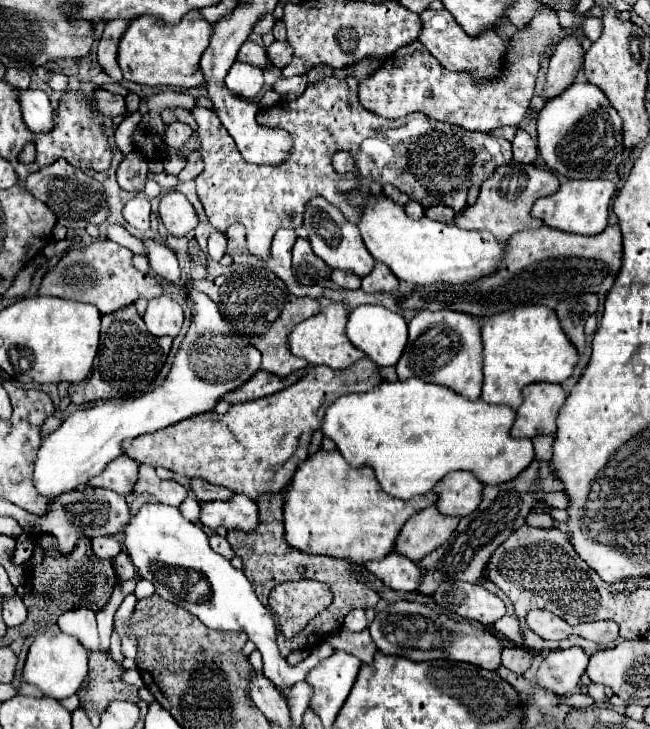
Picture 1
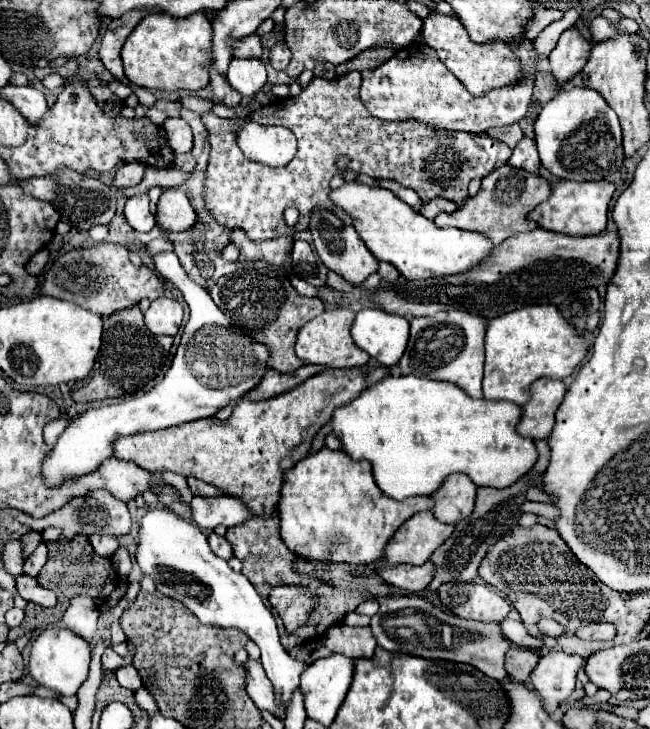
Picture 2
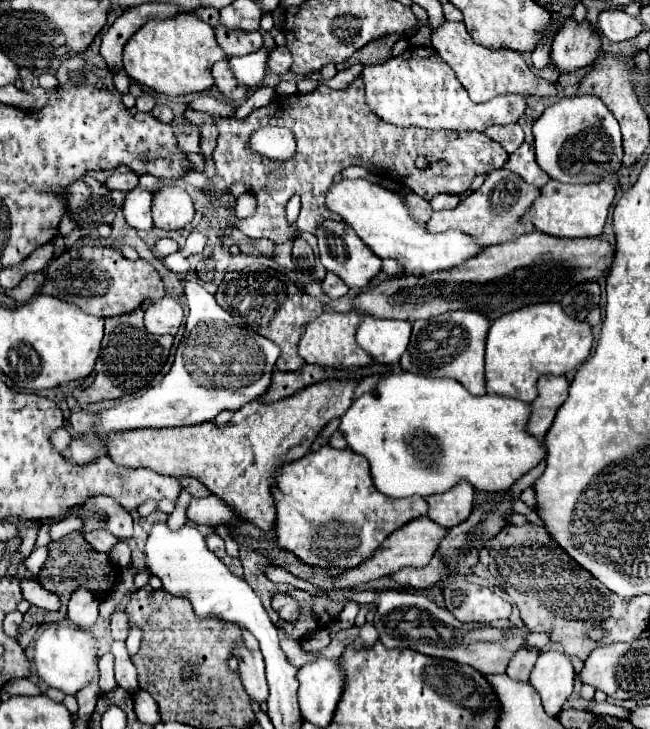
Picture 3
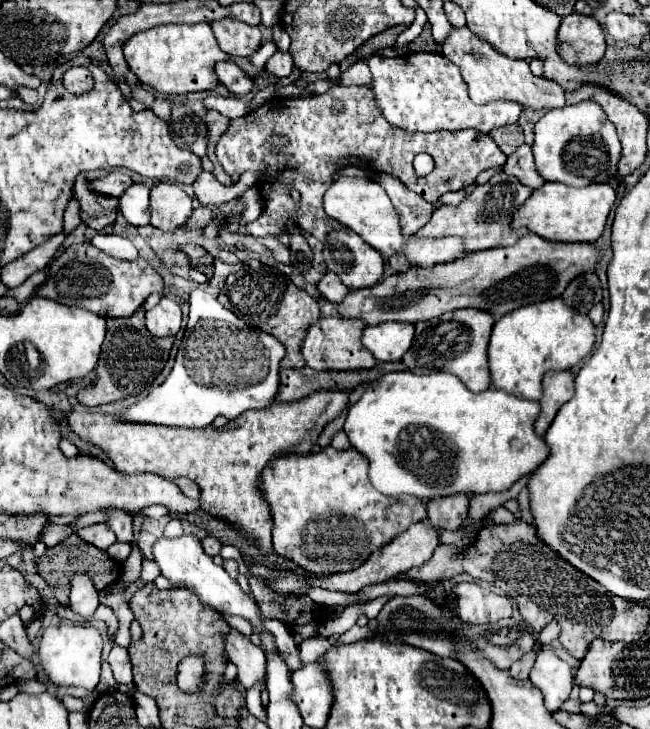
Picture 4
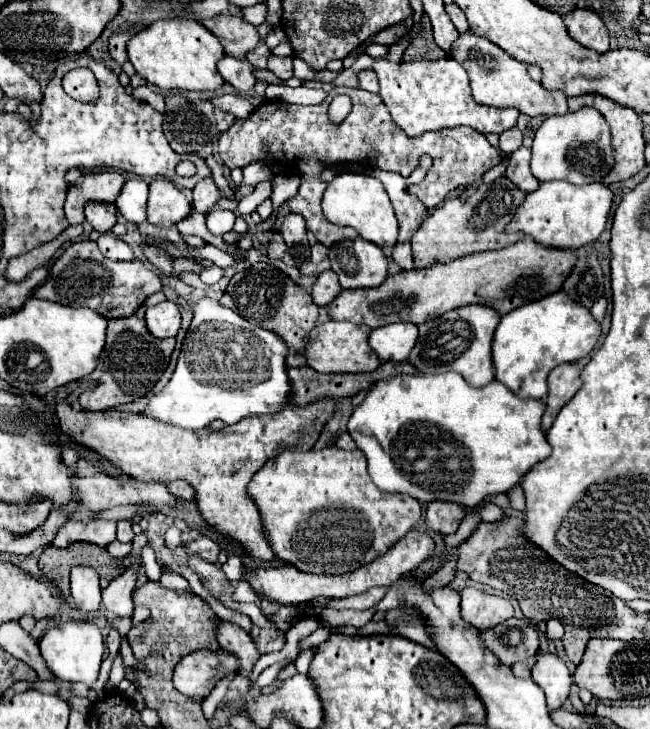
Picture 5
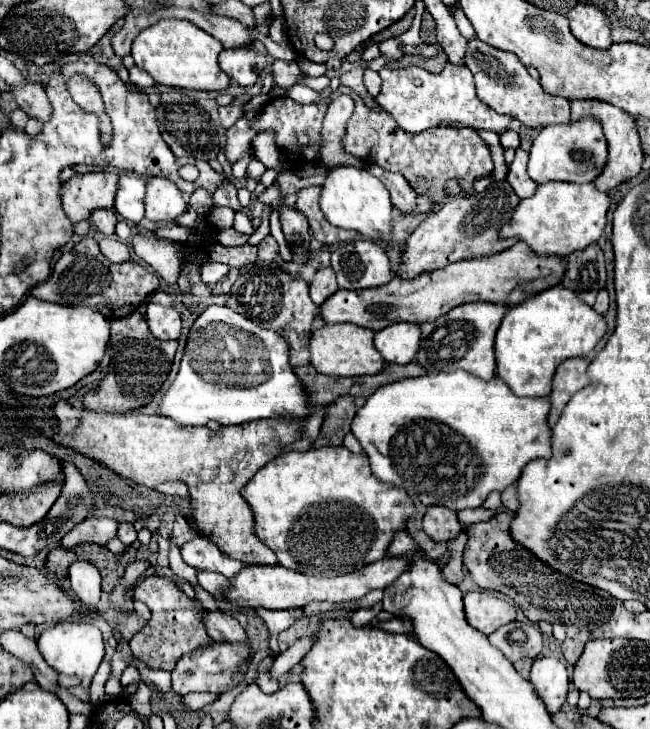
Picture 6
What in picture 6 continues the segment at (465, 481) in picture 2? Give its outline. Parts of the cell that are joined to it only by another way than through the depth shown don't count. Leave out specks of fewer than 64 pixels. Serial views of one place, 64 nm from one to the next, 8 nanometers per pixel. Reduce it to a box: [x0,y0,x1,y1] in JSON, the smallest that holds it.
[422,506,462,542]

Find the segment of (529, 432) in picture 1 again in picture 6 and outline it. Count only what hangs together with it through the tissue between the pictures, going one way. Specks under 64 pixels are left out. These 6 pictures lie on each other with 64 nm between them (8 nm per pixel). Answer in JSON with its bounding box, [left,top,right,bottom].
[548,356,590,426]

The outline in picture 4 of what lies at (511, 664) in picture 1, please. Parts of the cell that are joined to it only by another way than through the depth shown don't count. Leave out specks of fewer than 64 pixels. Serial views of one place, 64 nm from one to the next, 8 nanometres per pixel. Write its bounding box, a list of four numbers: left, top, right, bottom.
[510,650,536,680]

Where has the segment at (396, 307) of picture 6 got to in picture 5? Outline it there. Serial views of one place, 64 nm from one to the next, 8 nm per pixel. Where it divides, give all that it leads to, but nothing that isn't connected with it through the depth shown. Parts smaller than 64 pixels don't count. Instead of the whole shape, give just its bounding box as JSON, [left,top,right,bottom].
[328,236,574,328]

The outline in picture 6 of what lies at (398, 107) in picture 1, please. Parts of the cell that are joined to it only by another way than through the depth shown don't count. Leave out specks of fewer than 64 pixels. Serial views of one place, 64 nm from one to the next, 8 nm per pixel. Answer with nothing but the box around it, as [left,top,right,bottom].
[374,62,512,134]

